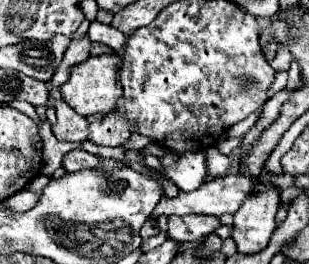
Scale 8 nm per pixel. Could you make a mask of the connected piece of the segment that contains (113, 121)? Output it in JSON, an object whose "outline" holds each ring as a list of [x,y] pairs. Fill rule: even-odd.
{"outline":[[[114,109],[108,115],[104,115],[102,119],[94,121],[90,125],[90,135],[88,135],[88,139],[92,143],[110,145],[110,147],[124,143],[128,137],[130,137],[130,121],[118,109]]]}

